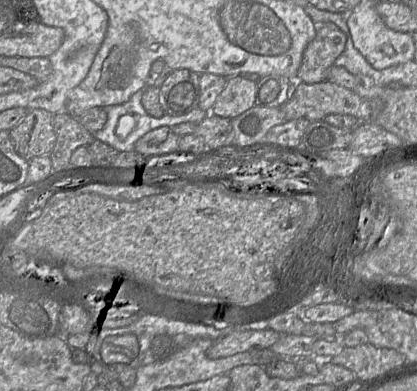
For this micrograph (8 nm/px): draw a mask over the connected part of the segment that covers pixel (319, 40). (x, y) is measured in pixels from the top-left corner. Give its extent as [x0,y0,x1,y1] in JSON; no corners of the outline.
[296,23,346,84]

